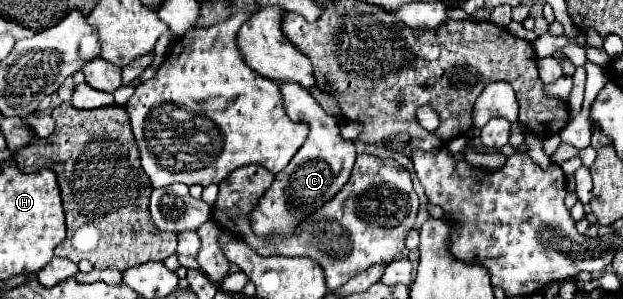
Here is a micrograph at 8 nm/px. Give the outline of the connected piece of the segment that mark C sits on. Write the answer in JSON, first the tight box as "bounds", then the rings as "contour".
{"bounds":[250,83,356,241],"contour":[[[280,83],[280,91],[284,95],[288,117],[296,123],[306,123],[310,131],[304,145],[276,175],[272,187],[260,199],[258,207],[250,213],[250,223],[256,235],[260,235],[264,241],[274,233],[292,233],[308,213],[316,211],[322,203],[332,199],[346,185],[356,159],[354,143],[342,139],[338,119],[328,115],[306,89],[298,87],[296,83]]]}

